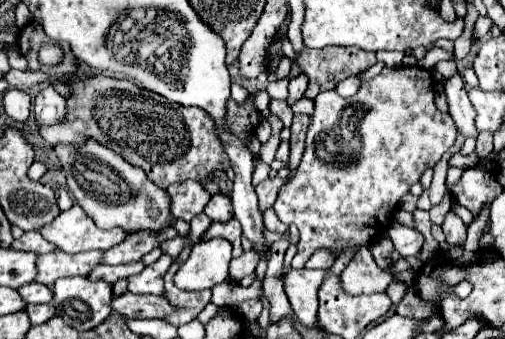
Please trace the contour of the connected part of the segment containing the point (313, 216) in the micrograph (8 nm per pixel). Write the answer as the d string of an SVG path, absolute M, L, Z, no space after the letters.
M414 65L414 67L398 67L398 69L388 69L388 67L384 67L382 73L378 73L374 79L364 81L364 83L360 85L358 93L352 95L352 97L346 97L346 99L344 99L344 97L340 97L336 91L322 91L322 93L314 99L314 117L312 117L312 123L310 123L310 129L308 129L306 151L304 151L304 155L302 155L300 167L296 169L292 181L286 181L286 183L284 183L284 187L282 187L280 193L278 193L278 199L276 199L276 203L274 203L274 211L276 211L276 215L280 217L280 221L282 221L282 223L294 223L294 225L300 229L298 253L296 253L296 257L292 259L292 267L294 267L294 269L296 269L296 267L304 267L304 263L308 261L308 257L310 257L316 249L322 249L322 247L324 247L324 249L330 249L334 255L340 255L340 253L344 253L346 249L356 247L356 255L352 257L352 261L348 263L348 267L346 267L346 269L342 271L342 275L340 275L340 285L342 285L342 289L344 289L348 295L380 293L380 291L386 291L386 287L388 287L390 283L394 283L392 273L382 271L382 269L376 265L376 261L374 261L374 257L372 257L372 253L370 253L370 245L372 245L380 235L384 235L384 231L380 231L380 227L382 227L382 229L390 229L390 225L392 225L392 215L394 215L394 211L398 209L400 199L402 199L406 193L410 193L410 187L420 181L420 177L422 177L422 173L424 173L426 169L432 169L432 167L442 159L442 155L456 143L456 135L458 135L452 117L450 117L448 113L438 111L438 107L434 105L434 93L436 93L436 87L434 87L434 77L432 77L432 73L426 71L426 69L422 69L422 67L418 67L418 65Z

